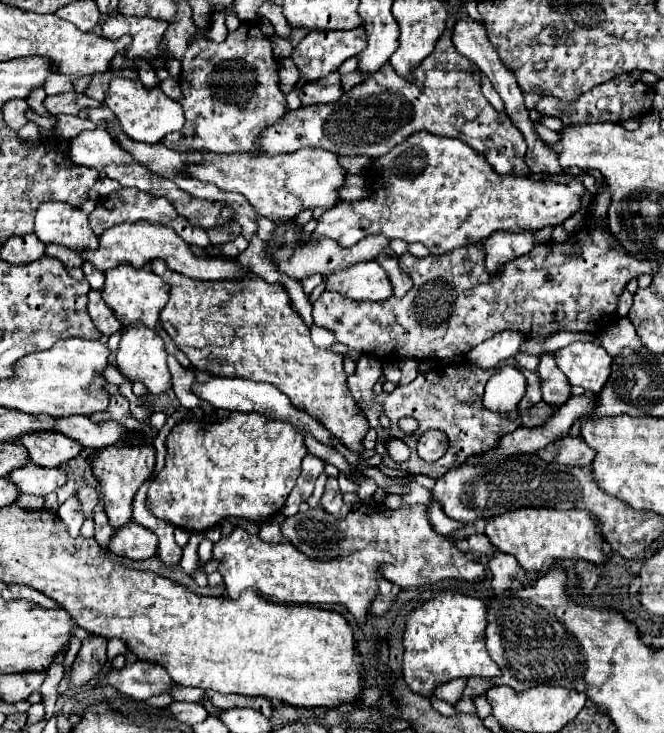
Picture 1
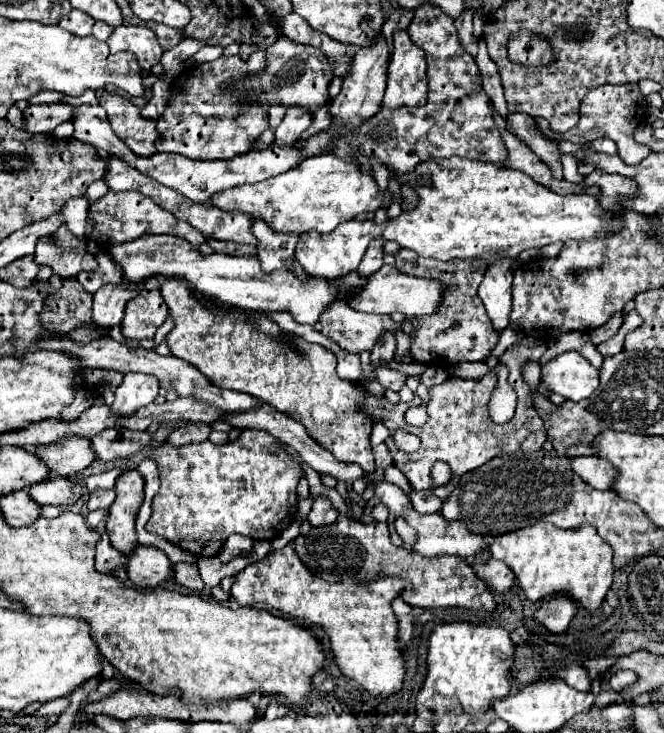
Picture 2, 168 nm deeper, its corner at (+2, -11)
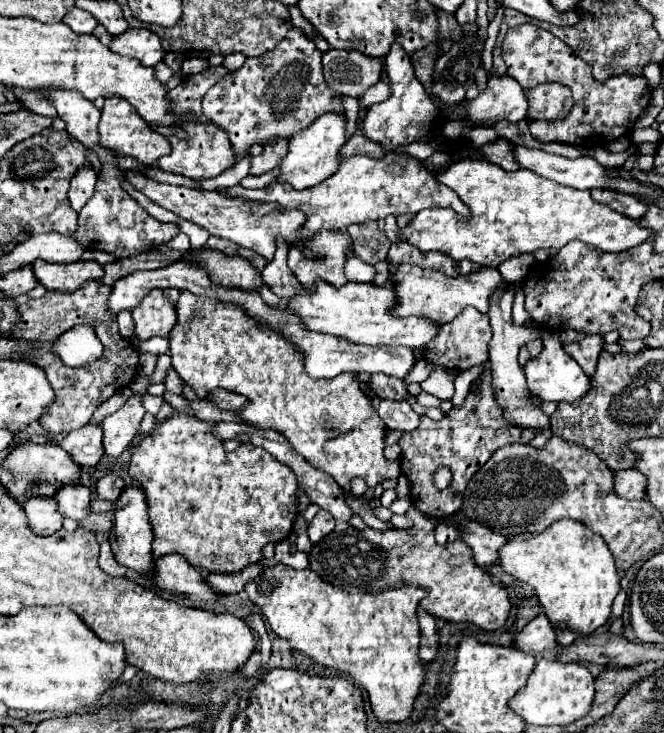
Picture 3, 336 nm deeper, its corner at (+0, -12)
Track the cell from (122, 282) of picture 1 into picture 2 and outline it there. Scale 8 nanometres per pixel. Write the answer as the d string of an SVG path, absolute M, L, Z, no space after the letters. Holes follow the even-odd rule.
M157 277L145 281L139 297L129 301L123 319L123 337L127 339L153 339L155 331L167 319L167 305L161 295L161 283Z

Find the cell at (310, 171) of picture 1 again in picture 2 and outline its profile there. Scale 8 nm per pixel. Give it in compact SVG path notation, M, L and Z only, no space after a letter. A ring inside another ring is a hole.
M325 153L307 157L301 165L273 179L225 189L214 194L210 201L223 211L239 211L263 219L269 227L281 233L331 233L339 223L349 221L359 213L387 209L391 205L391 193L381 191L373 175L363 173L359 161L343 161L337 155Z

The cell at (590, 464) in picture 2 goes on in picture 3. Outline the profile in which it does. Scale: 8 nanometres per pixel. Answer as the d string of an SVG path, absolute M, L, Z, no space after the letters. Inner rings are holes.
M617 470L613 474L613 480L615 480L615 494L621 496L621 498L629 498L629 500L641 500L645 498L643 492L645 492L645 476L639 472L639 470Z

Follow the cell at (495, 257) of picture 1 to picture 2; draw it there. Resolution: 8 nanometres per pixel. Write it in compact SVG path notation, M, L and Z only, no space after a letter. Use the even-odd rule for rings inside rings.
M501 259L487 267L485 279L479 285L479 297L487 309L487 315L495 331L503 331L509 325L511 311L511 273L513 259Z

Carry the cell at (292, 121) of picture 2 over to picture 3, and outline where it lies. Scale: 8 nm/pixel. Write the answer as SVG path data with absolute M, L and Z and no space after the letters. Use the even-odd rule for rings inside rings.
M273 138L269 144L263 146L263 152L259 156L255 156L251 160L251 174L265 174L269 170L273 170L275 166L279 166L279 160L283 160L283 156L287 156L287 148L289 148L289 138Z

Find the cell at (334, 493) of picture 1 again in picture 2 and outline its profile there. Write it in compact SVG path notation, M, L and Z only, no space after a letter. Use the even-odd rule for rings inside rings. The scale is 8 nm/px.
M319 495L315 501L313 501L313 507L311 507L311 513L307 517L307 521L313 525L313 527L321 527L321 525L331 525L337 521L337 511L335 507L331 505L331 501L323 495Z

